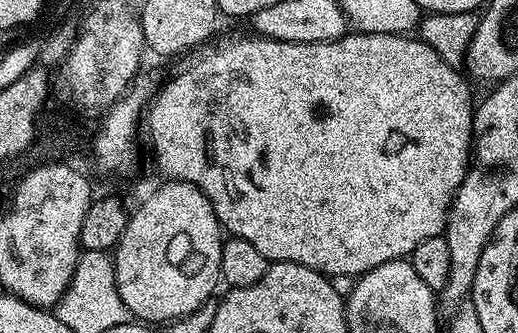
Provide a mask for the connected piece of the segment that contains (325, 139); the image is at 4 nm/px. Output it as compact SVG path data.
M348 33L342 39L329 41L328 43L287 43L284 39L250 38L231 39L228 43L223 43L220 47L215 47L212 51L205 52L200 59L189 60L164 87L162 84L158 88L157 94L152 98L145 112L145 127L147 123L147 139L151 142L152 149L155 150L155 163L159 166L160 173L163 174L162 178L167 181L180 179L186 183L191 183L197 189L201 189L201 193L205 193L205 197L209 197L209 205L213 205L213 213L219 219L220 228L228 236L249 241L249 245L254 245L267 260L276 263L305 265L309 269L319 271L328 277L337 273L349 273L356 277L364 275L366 271L373 269L377 265L385 265L385 261L393 261L394 259L410 256L411 251L417 249L417 245L421 245L421 241L425 241L429 237L443 235L447 226L447 212L451 210L451 202L455 200L457 189L461 185L461 181L467 176L473 158L472 127L474 125L475 107L473 106L473 101L471 103L470 85L472 86L472 84L462 74L459 76L460 72L456 68L451 67L445 61L441 61L441 57L437 57L437 53L433 53L433 49L429 49L429 45L425 45L422 39L408 37L406 34L365 35L362 33Z

